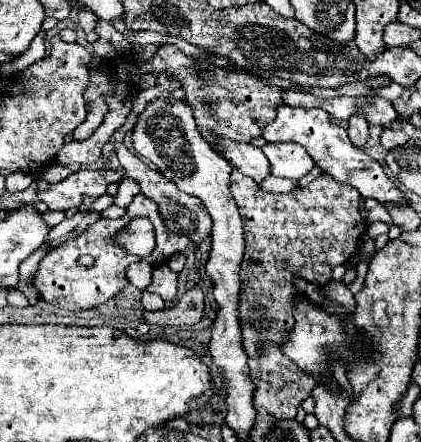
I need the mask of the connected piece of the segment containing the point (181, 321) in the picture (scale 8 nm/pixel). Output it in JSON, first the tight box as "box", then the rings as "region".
{"box":[144,285,204,327],"region":[[[196,285],[190,291],[186,291],[176,305],[154,313],[148,311],[144,319],[152,325],[162,327],[192,327],[202,319],[202,313],[204,313],[204,293]]]}

